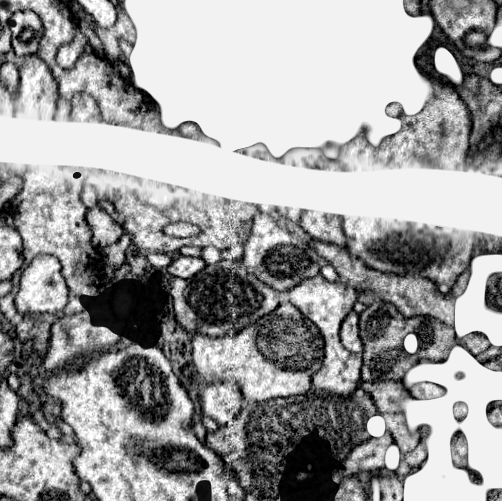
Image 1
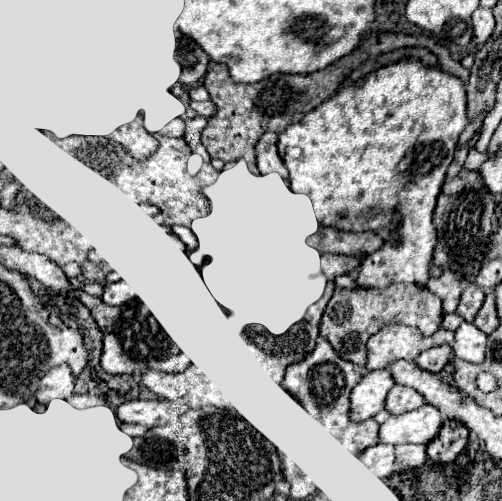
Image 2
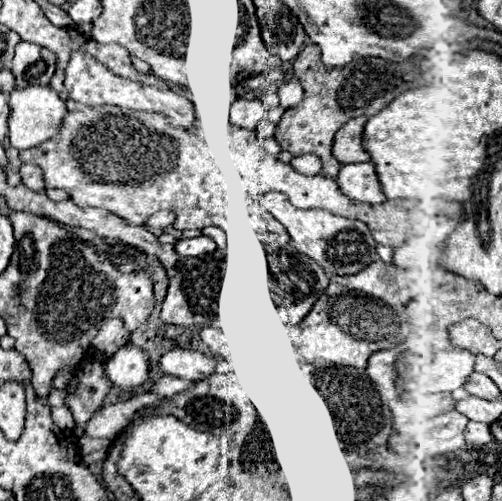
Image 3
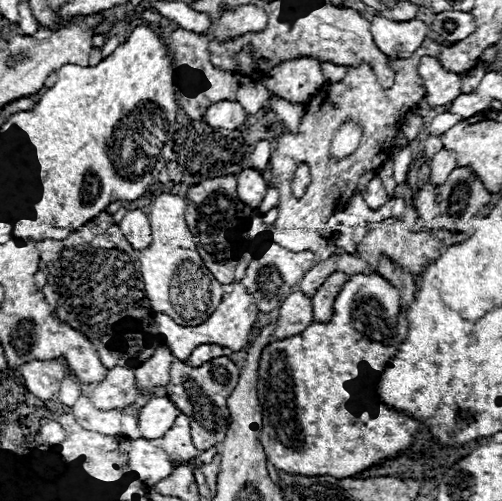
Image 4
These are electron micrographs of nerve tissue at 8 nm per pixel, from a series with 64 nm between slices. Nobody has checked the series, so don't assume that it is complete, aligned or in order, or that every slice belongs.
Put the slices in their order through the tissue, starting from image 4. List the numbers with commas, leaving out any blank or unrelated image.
4, 1, 2, 3

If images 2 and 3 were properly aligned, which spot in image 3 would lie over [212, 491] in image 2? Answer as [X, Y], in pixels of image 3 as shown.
[256, 454]

